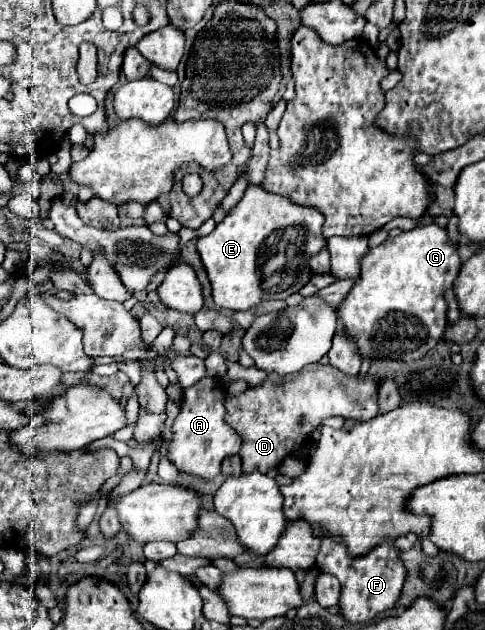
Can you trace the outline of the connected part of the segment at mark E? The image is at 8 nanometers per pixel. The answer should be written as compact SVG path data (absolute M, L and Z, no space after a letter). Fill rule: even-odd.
M260 184L248 186L232 212L208 236L198 240L216 306L250 310L262 300L286 300L290 294L300 292L312 278L308 260L326 246L322 224L324 216L316 208L292 204L286 196L264 192Z

